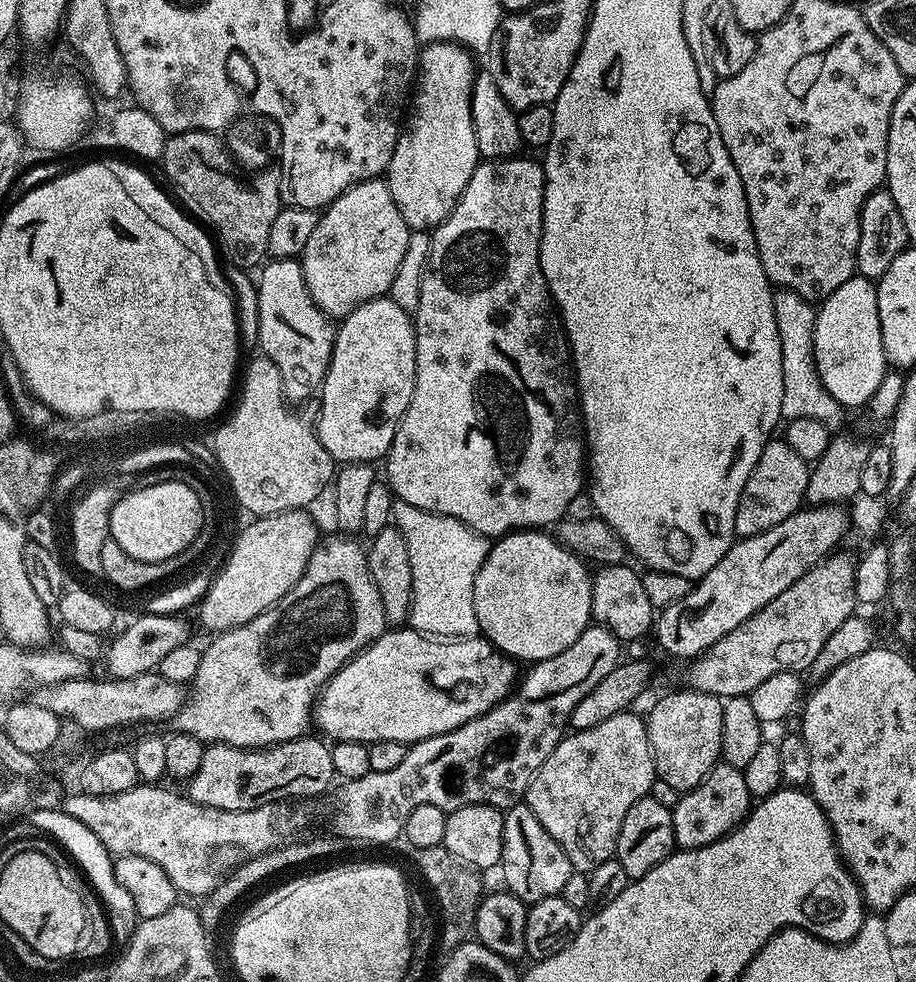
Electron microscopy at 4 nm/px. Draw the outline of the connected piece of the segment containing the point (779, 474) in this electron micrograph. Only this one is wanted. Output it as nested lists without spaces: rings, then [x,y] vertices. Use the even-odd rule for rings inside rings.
[[[784,439],[769,440],[758,458],[758,466],[750,470],[750,478],[746,478],[746,486],[738,498],[738,510],[734,518],[736,536],[743,538],[762,534],[778,526],[778,522],[786,522],[786,518],[799,512],[805,503],[804,495],[808,485],[809,471],[809,461],[798,458],[798,454],[790,450],[790,446]]]

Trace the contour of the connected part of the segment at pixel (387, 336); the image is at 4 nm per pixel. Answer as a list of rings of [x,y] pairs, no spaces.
[[[380,296],[358,306],[349,316],[343,317],[336,328],[336,341],[328,372],[320,385],[320,417],[314,420],[316,437],[340,464],[372,464],[383,461],[394,442],[406,406],[414,394],[416,381],[416,326],[413,317],[398,302]]]

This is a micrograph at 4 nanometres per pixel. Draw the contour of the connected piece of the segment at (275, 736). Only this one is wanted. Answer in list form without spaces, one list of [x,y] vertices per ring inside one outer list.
[[[335,534],[329,540],[321,539],[316,548],[310,554],[308,569],[298,578],[295,586],[288,591],[283,598],[272,608],[268,608],[258,618],[246,622],[237,628],[231,628],[229,632],[222,632],[211,637],[212,645],[202,651],[202,662],[198,666],[198,674],[192,679],[190,691],[187,693],[184,705],[176,711],[174,717],[175,731],[185,732],[194,738],[204,741],[205,745],[229,744],[235,748],[270,748],[274,744],[297,740],[309,731],[314,720],[314,705],[325,682],[347,662],[366,646],[373,644],[386,630],[384,611],[382,610],[382,598],[378,598],[378,586],[374,586],[374,578],[370,578],[368,569],[368,554],[365,545],[359,544],[356,538],[348,534]]]

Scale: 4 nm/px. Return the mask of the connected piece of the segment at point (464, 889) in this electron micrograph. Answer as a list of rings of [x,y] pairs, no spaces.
[[[443,844],[430,846],[429,848],[417,848],[416,868],[424,875],[424,880],[428,883],[427,891],[434,897],[434,904],[440,907],[440,920],[438,924],[438,936],[440,932],[440,944],[443,951],[449,953],[454,951],[459,944],[465,943],[464,936],[473,931],[478,906],[486,895],[486,887],[480,881],[481,873],[477,869],[471,868],[466,862],[462,862],[450,850],[446,850]]]

